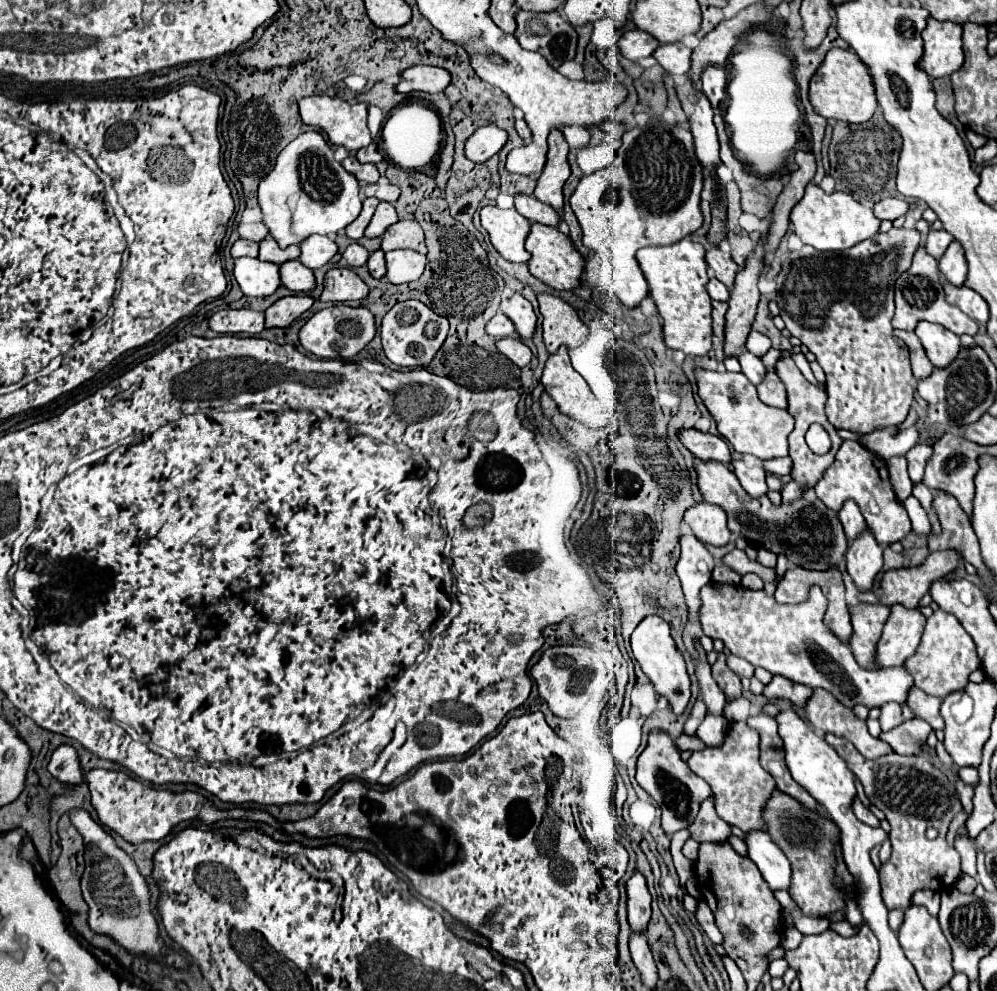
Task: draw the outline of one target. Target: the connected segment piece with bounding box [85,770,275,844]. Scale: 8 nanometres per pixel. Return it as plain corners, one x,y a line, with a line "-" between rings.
91,770
87,776
87,784
91,790
91,802
93,808
99,814
101,824
109,826
113,832
117,832
121,838
125,838
131,844
141,844
141,842
157,842
163,840
171,830
181,824
183,820
201,820
205,824
213,824
217,820
249,820
249,822
265,822
275,826
275,818
267,812
249,812
241,808
233,810
217,810
211,802
207,802
201,794
197,792
181,792
173,794
169,790
155,790
125,772
113,772
113,770

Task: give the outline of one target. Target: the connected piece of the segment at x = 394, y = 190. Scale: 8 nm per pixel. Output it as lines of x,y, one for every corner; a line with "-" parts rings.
381,174
381,178
379,178
379,182
375,182
375,184
369,184
367,188
365,188
365,196
369,198
369,196
375,196
377,200
385,200
385,202
397,202
397,198
399,198
399,188
397,186
393,186
387,178
385,178
385,174

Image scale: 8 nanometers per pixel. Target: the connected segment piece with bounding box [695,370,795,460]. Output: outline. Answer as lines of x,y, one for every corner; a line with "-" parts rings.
695,370
699,396
705,402
707,410
717,422
719,436
725,438
735,452
753,454
761,460
787,456
787,436
793,430
793,416
787,410
777,410
765,406
757,398
755,386
745,378
745,374
737,372
707,372

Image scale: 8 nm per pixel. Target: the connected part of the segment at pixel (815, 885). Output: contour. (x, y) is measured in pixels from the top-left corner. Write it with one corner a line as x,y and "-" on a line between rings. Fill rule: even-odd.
773,792
769,804
765,806
765,822
769,826
769,836
777,842
783,854
789,858
793,868
793,888
791,898
799,904
803,914
807,916
827,916
831,912
843,910
845,904
841,900
841,892
833,886
835,880
835,838
839,836
839,828
817,814
815,810
807,810
791,796
783,792

